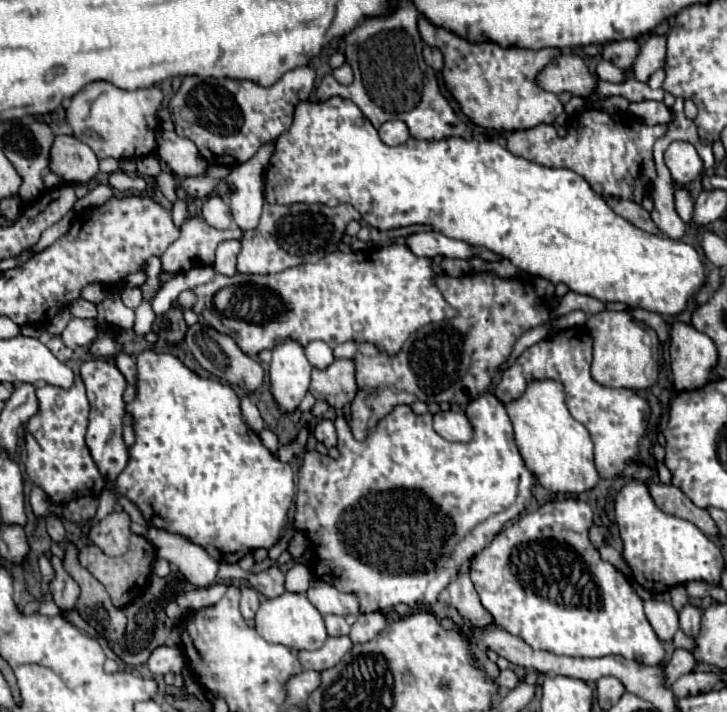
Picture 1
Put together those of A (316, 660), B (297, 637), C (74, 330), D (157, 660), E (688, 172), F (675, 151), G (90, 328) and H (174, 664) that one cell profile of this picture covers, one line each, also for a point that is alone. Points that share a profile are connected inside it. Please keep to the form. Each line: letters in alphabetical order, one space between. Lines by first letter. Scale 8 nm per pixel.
A
B
C G
D H
E F

